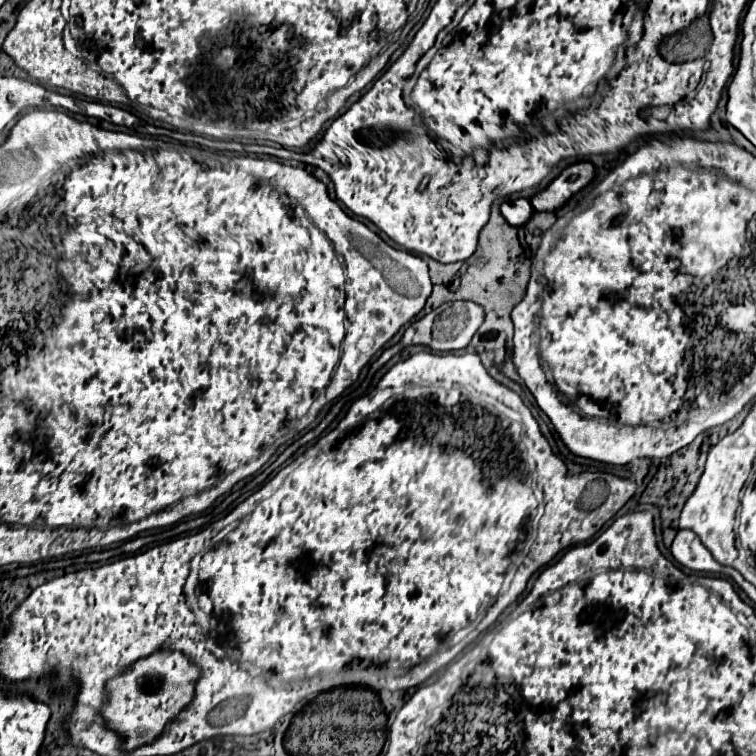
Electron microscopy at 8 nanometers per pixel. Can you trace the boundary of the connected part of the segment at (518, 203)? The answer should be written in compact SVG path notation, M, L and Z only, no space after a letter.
M517 198L517 200L509 200L509 202L503 202L501 206L501 214L505 216L505 220L511 224L511 226L521 226L525 224L527 220L531 220L533 216L533 206L529 200L525 198Z

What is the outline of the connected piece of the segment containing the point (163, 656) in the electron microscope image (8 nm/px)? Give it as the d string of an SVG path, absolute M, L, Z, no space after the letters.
M159 650L133 664L121 676L109 680L109 704L103 708L103 718L109 728L119 730L125 736L127 750L143 746L155 740L163 726L193 700L193 684L197 678L199 670L189 664L185 654Z

